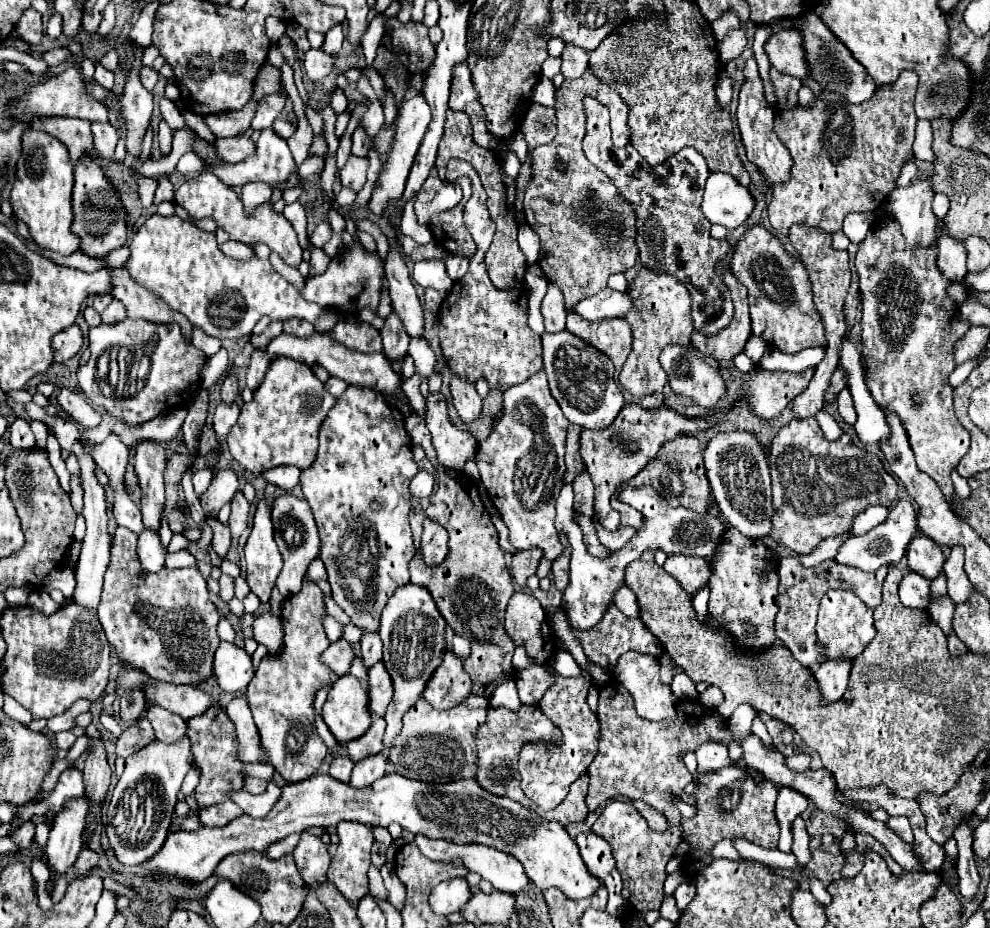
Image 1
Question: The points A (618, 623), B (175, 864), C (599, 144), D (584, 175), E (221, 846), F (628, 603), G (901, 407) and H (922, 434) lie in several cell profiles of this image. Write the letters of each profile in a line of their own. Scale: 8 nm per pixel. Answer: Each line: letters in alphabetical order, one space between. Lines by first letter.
A
B E
C
D
F
G H

